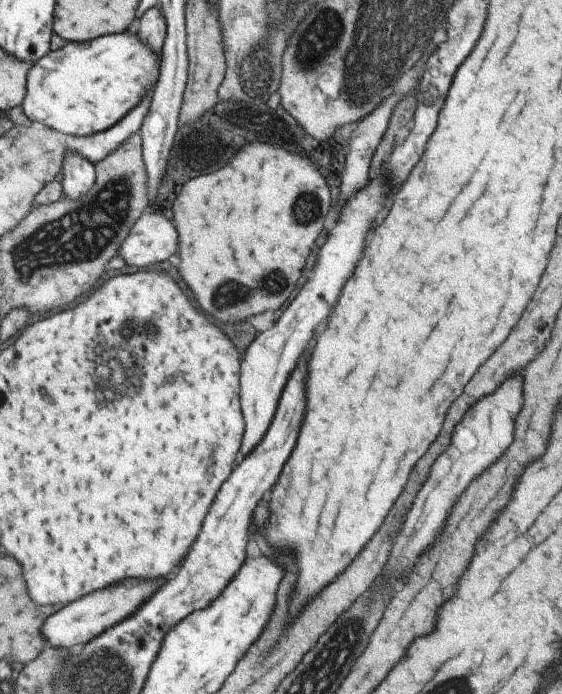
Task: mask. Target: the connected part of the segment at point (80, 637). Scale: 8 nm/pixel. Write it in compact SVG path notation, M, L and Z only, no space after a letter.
M123 582L117 588L109 586L103 590L95 590L91 594L81 596L81 598L63 605L61 610L51 614L41 624L39 632L45 638L46 645L51 646L51 648L74 649L93 640L95 636L99 636L107 628L115 626L117 622L121 622L121 618L131 614L155 588L157 588L155 582Z

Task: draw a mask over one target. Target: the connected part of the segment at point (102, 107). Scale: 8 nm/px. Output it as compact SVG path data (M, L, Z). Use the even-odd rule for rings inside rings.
M127 30L107 34L87 42L66 42L55 51L47 51L26 76L25 98L21 110L32 124L49 127L67 136L86 137L117 124L129 110L133 110L143 96L150 98L159 76L161 52L153 54L145 44L137 40L137 34Z

